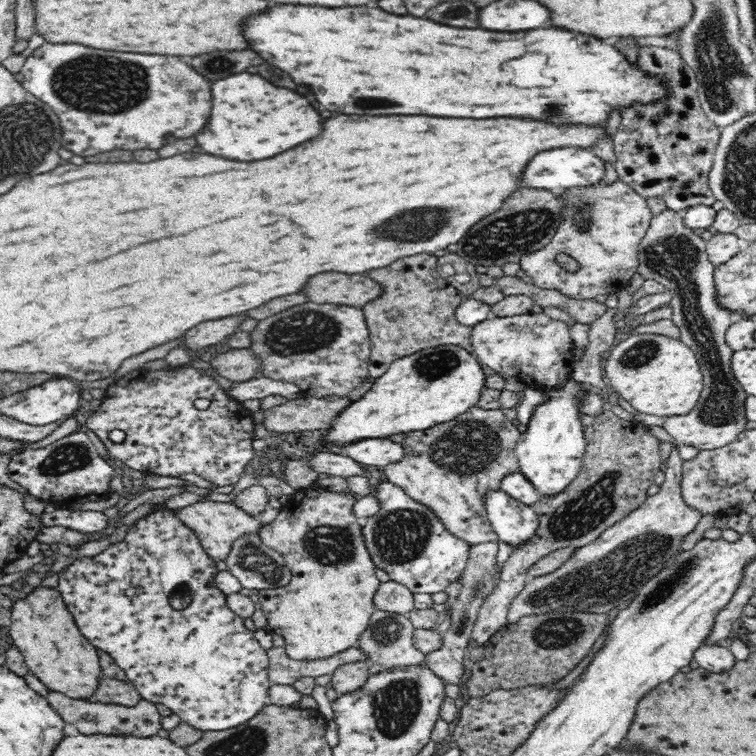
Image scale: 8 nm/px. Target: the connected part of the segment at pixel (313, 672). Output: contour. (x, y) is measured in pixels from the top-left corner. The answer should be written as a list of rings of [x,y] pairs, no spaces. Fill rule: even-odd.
[[[271,647],[267,650],[269,658],[268,676],[271,684],[292,685],[298,678],[309,676],[318,678],[324,674],[331,674],[352,661],[365,660],[357,647],[350,647],[332,656],[317,658],[316,660],[299,661],[287,655],[284,648]]]

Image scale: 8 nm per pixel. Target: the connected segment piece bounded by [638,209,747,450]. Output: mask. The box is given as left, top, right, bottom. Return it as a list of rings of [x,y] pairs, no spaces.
[[[668,209],[652,218],[638,252],[638,272],[673,292],[671,320],[680,331],[679,340],[694,353],[703,380],[696,406],[688,414],[665,417],[663,428],[679,445],[690,444],[698,450],[722,448],[744,430],[747,394],[731,369],[733,350],[728,346],[725,334],[732,320],[730,311],[718,304],[718,291],[714,284],[715,265],[709,261],[704,240],[692,229],[684,227],[681,212]]]

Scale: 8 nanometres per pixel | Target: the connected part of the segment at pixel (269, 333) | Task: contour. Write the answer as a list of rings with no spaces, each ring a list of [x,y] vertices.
[[[304,302],[260,319],[249,337],[247,349],[260,365],[259,374],[297,386],[301,396],[346,398],[369,377],[369,330],[359,307]]]

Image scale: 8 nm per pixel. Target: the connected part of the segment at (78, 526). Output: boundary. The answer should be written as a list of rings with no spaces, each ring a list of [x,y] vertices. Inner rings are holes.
[[[55,509],[54,512],[42,513],[39,517],[43,526],[65,526],[91,536],[110,526],[108,516],[99,511],[70,512],[66,509]]]

